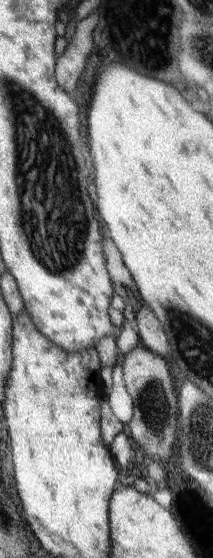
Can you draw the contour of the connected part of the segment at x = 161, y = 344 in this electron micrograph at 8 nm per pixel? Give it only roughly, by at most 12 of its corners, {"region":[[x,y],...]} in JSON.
{"region":[[148,305],[137,306],[141,345],[158,355],[170,350],[166,331]]}

